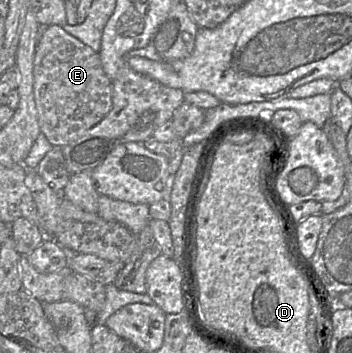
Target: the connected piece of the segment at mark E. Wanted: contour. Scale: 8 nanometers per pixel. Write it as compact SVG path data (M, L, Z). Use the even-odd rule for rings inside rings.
M48 25L39 37L33 61L33 93L40 132L52 146L75 141L112 108L112 81L102 67L99 53L59 25Z

